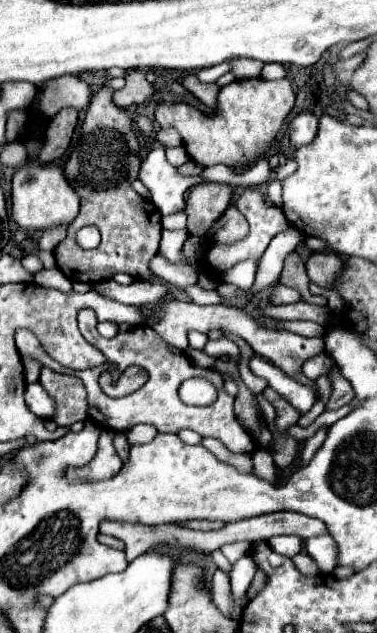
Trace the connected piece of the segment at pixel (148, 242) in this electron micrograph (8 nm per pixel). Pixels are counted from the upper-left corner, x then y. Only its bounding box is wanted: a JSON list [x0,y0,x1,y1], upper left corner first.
[55,88,161,284]

